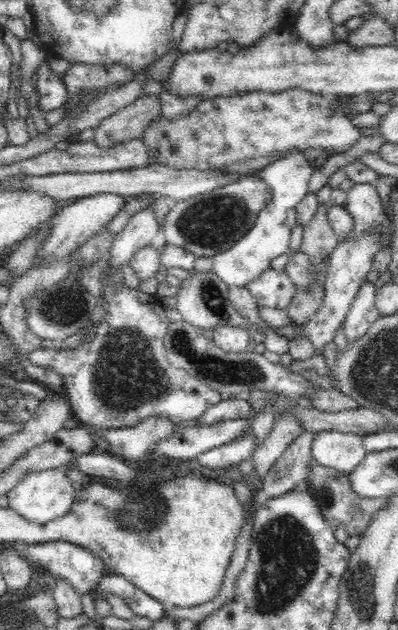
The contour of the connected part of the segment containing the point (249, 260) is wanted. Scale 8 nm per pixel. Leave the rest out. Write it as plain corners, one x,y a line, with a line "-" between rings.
303,153
276,158
258,171
257,176
266,184
271,196
258,212
254,225
230,249
212,257
212,271
224,284
228,287
245,287
270,268
273,259
290,250
292,230
286,213
288,209
295,207
308,192
308,183
314,171
315,169
307,162

